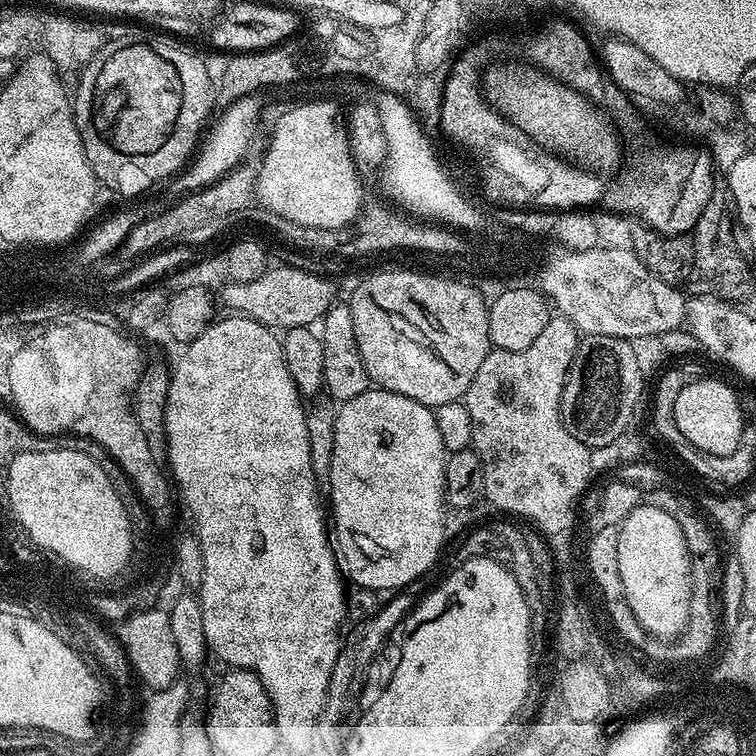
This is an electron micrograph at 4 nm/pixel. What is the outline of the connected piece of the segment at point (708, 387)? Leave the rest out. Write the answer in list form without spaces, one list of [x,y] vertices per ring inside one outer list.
[[[693,379],[684,386],[682,394],[674,402],[674,422],[678,430],[689,440],[691,447],[697,453],[705,452],[712,457],[730,456],[734,449],[740,445],[740,436],[746,427],[746,415],[740,408],[740,396],[728,384],[720,380],[696,380]]]

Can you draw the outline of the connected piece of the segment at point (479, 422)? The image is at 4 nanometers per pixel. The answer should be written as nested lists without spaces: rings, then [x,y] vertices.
[[[553,315],[546,322],[546,330],[542,330],[542,334],[538,334],[538,339],[535,340],[531,346],[526,346],[526,350],[502,350],[501,348],[493,348],[492,351],[488,353],[486,362],[482,362],[482,366],[478,366],[478,374],[474,374],[474,382],[470,382],[470,386],[466,390],[463,398],[466,410],[470,410],[472,448],[480,455],[480,461],[484,467],[484,492],[488,496],[492,496],[492,502],[502,505],[501,513],[507,514],[509,517],[519,518],[521,521],[527,522],[536,528],[541,525],[555,528],[557,524],[570,520],[570,505],[573,504],[576,493],[588,491],[590,488],[588,479],[592,476],[593,449],[586,447],[582,442],[578,442],[578,438],[574,438],[574,434],[570,434],[570,430],[566,430],[564,419],[560,417],[562,390],[564,389],[568,371],[572,365],[572,359],[576,353],[577,343],[578,331],[575,325],[564,315]]]

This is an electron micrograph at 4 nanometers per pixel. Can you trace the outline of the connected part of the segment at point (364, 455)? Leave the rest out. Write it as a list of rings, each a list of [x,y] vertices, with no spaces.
[[[372,386],[358,394],[358,398],[350,398],[337,407],[334,458],[330,461],[326,496],[332,499],[330,524],[334,529],[334,544],[343,571],[355,587],[387,594],[404,590],[435,566],[444,548],[445,459],[435,411],[422,402],[414,402],[414,398]]]

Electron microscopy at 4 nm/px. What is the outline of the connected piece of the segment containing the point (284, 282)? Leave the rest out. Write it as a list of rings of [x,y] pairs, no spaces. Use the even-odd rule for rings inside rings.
[[[269,267],[253,282],[234,283],[219,291],[219,303],[229,311],[249,316],[274,330],[311,327],[336,302],[336,288],[326,278],[294,268]]]

